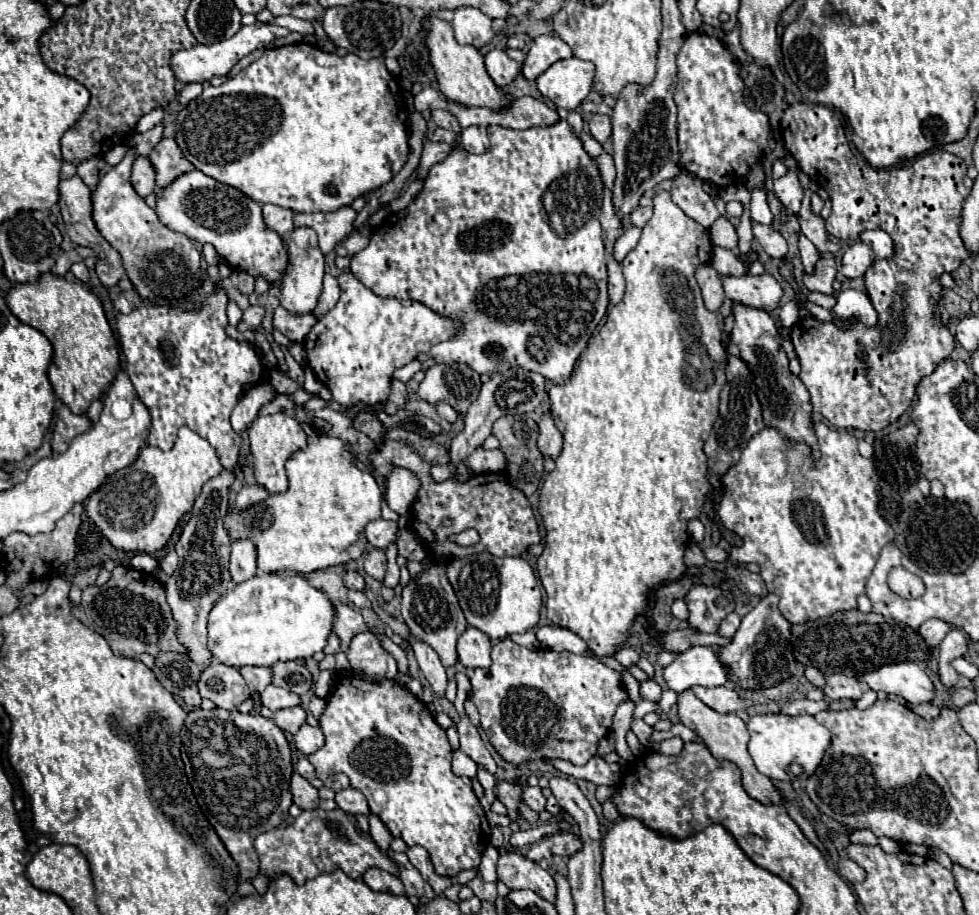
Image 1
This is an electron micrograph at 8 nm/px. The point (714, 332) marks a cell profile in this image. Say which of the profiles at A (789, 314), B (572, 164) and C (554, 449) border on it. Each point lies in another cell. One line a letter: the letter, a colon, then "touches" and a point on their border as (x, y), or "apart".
A: apart
B: touches (585, 347)
C: touches (560, 431)

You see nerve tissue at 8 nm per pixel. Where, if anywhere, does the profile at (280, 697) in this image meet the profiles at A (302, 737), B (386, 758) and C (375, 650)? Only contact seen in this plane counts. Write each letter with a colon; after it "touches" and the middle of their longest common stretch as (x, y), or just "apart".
A: apart
B: apart
C: apart

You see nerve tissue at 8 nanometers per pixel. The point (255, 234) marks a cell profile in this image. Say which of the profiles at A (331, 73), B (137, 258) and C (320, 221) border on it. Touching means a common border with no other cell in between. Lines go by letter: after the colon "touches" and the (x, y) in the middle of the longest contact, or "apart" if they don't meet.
A: touches (228, 185)
B: touches (173, 229)
C: apart

